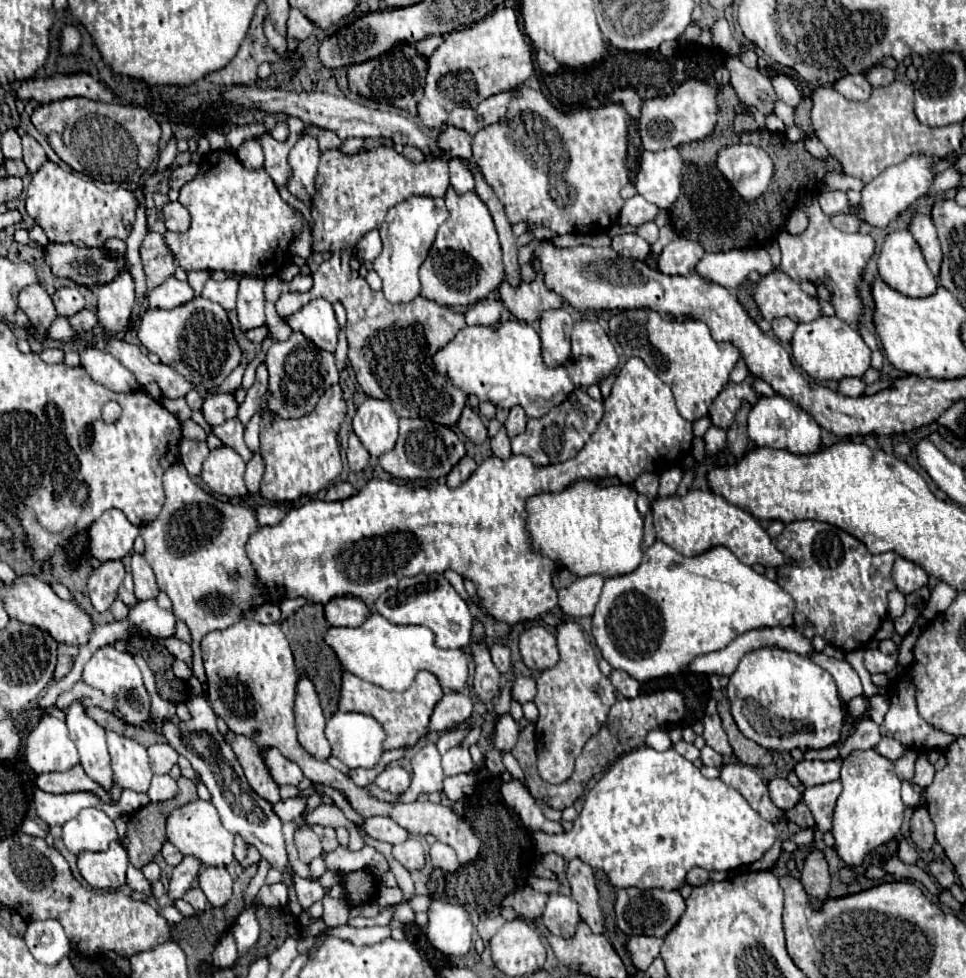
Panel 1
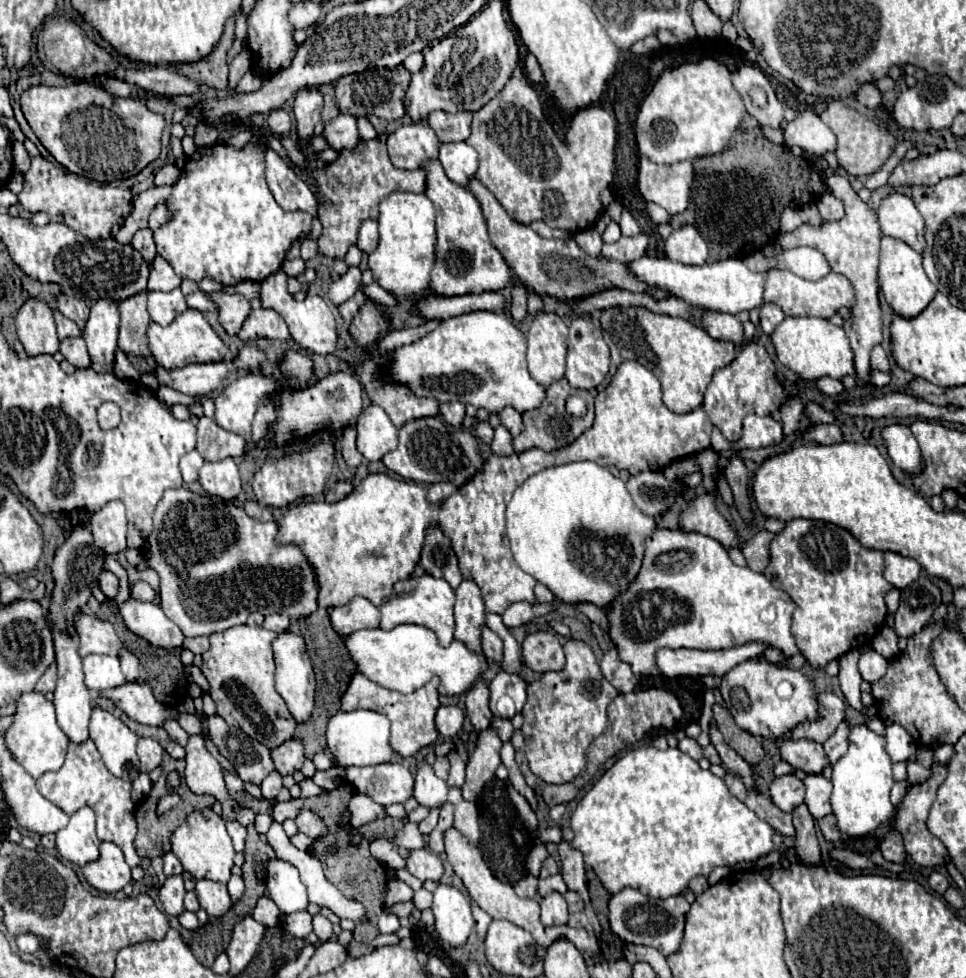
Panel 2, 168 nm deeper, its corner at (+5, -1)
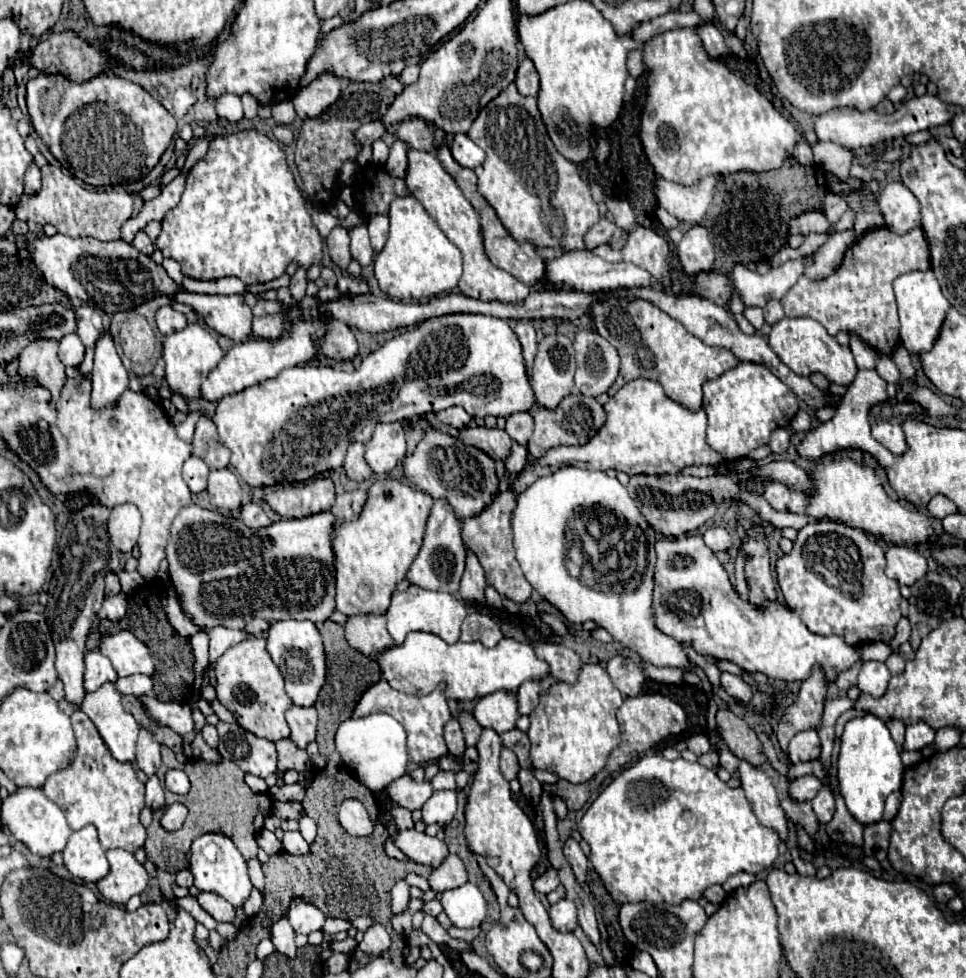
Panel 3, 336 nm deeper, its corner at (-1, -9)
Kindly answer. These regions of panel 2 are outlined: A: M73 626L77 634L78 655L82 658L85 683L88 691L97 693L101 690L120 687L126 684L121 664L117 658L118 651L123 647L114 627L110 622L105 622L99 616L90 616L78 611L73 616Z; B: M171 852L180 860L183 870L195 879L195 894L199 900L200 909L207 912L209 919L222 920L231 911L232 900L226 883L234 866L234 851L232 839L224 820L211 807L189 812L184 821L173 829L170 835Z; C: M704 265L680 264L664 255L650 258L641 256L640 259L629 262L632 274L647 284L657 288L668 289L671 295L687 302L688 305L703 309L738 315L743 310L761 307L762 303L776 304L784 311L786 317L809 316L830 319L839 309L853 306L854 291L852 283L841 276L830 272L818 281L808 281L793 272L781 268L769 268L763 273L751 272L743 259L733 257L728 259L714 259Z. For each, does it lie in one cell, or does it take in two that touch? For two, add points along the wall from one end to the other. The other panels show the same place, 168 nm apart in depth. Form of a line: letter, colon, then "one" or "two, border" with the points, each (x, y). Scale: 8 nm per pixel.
A: two, border (116, 655), (92, 652), (82, 658)
B: two, border (196, 881), (200, 878), (206, 878), (225, 883)
C: two, border (763, 272), (764, 287), (763, 302)

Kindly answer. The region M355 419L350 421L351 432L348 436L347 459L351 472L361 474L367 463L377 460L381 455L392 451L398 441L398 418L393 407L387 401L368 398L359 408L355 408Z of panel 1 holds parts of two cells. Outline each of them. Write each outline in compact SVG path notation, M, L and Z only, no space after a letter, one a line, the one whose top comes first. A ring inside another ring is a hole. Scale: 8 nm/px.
M368 398L359 408L355 408L355 419L350 421L351 431L367 451L371 459L392 451L398 441L398 418L387 401Z
M354 431L350 432L348 438L348 448L346 449L347 459L349 459L348 466L351 472L361 474L361 469L365 469L369 461L372 462L370 453L363 447Z

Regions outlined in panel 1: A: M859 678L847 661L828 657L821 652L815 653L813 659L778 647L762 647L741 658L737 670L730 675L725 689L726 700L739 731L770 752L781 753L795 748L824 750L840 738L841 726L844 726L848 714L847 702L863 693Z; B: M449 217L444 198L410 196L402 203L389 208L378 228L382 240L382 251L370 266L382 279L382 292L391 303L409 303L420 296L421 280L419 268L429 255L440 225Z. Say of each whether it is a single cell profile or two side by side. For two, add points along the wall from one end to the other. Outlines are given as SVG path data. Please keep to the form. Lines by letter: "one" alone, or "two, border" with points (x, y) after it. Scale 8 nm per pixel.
A: two, border (814, 659), (833, 679), (838, 697), (845, 704)
B: one

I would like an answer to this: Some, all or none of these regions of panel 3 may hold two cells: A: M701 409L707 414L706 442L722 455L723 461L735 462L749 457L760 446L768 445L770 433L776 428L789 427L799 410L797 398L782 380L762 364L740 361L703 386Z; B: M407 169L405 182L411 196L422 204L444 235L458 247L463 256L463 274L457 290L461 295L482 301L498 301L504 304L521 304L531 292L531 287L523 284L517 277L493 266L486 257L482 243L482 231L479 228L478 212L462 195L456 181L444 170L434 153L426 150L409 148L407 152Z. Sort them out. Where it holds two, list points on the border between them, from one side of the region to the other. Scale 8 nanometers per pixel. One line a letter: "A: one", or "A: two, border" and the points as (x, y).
A: one
B: one

